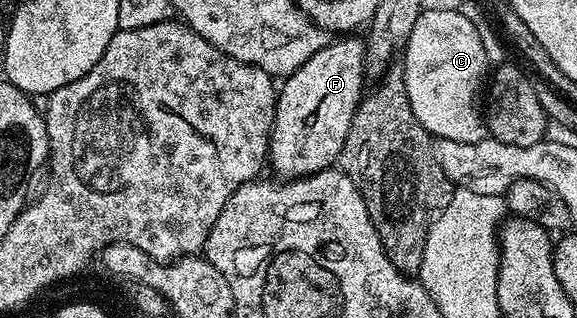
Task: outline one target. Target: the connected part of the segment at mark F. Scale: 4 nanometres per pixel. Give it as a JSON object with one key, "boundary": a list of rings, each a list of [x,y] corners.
{"boundary":[[[361,36],[331,40],[323,49],[316,51],[316,55],[308,59],[308,63],[301,65],[295,73],[289,74],[283,80],[286,81],[283,85],[281,82],[274,103],[274,126],[270,129],[268,150],[269,168],[274,168],[279,178],[307,177],[310,173],[331,168],[337,162],[344,147],[344,139],[348,137],[348,127],[352,127],[352,119],[364,96],[362,81],[364,82],[365,59],[366,43]]]}

